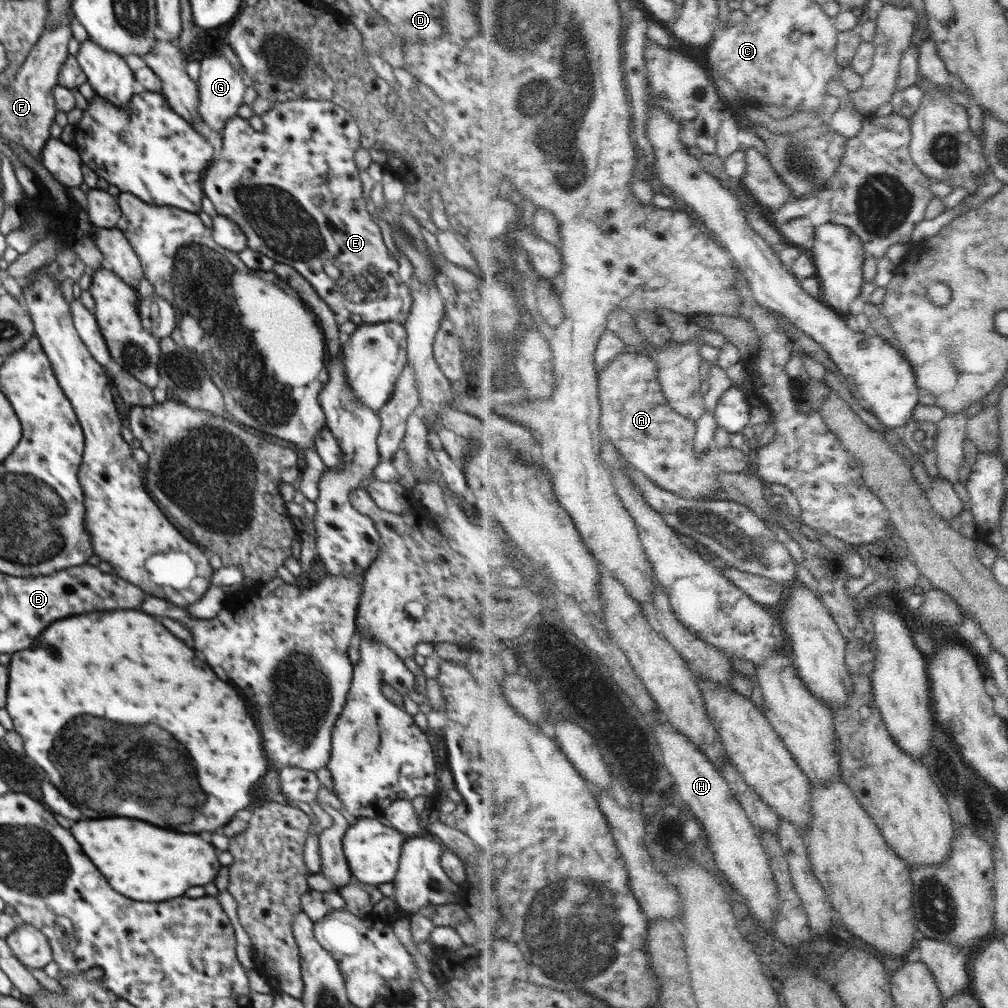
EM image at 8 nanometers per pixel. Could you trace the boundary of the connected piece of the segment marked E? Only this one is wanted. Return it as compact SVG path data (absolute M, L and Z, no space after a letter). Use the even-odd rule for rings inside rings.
M298 97L297 99L278 102L270 110L261 113L260 116L264 124L262 131L256 131L245 118L238 116L232 117L222 130L223 147L220 158L213 160L205 170L202 181L203 193L212 201L218 215L225 216L238 224L242 232L246 235L248 248L258 251L260 254L266 254L268 258L272 258L276 263L287 265L296 271L298 275L301 275L314 288L318 297L323 302L326 302L326 305L335 314L344 316L346 320L354 322L358 326L382 321L394 321L404 325L410 312L411 303L413 302L411 292L400 279L397 258L386 247L374 215L370 215L366 210L362 192L362 181L360 181L360 175L358 175L359 168L354 160L356 151L361 146L360 130L358 130L356 121L352 118L350 112L346 112L344 108L329 100L303 99ZM315 196L323 198L324 203L322 205L316 205L312 201L312 198Z

